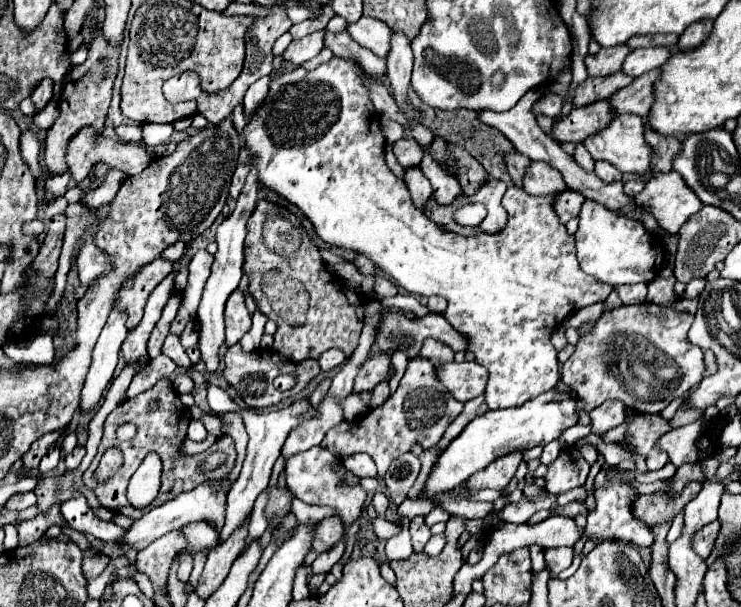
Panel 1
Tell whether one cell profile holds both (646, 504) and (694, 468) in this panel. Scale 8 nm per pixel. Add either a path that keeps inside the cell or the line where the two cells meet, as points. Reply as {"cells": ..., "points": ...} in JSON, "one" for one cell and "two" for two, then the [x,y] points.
{"cells":"two","points":[[667,493],[668,495],[678,494],[688,483],[690,483],[690,481],[699,481],[702,483]]}

